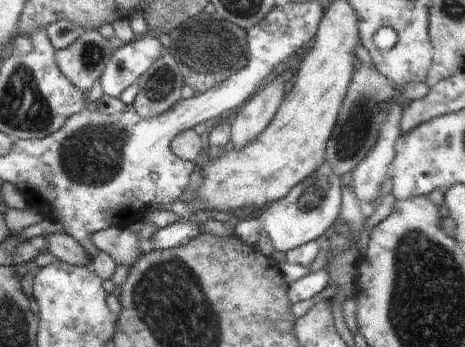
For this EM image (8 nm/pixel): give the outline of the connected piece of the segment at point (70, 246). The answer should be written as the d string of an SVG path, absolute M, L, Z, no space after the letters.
M66 233L48 237L48 250L56 259L79 267L91 266L91 254L73 237Z

